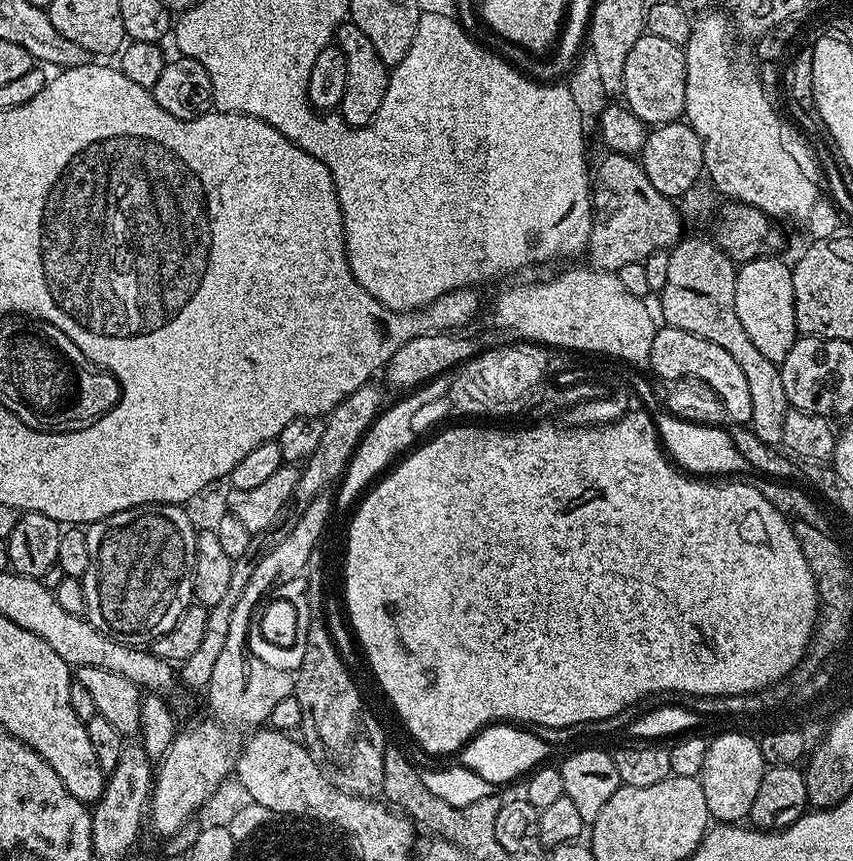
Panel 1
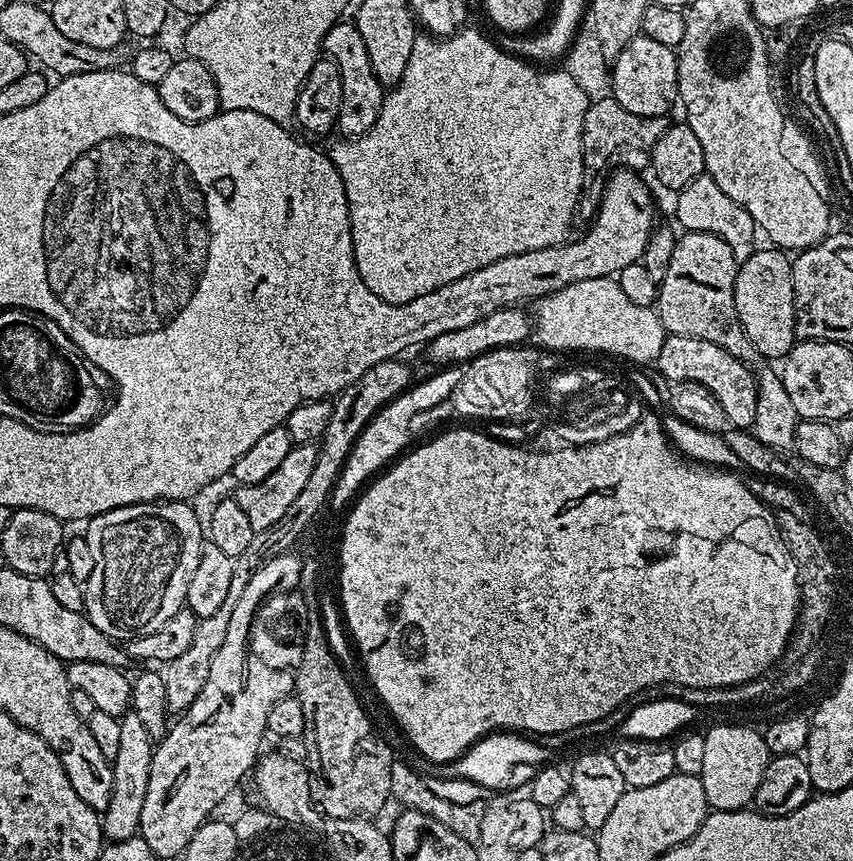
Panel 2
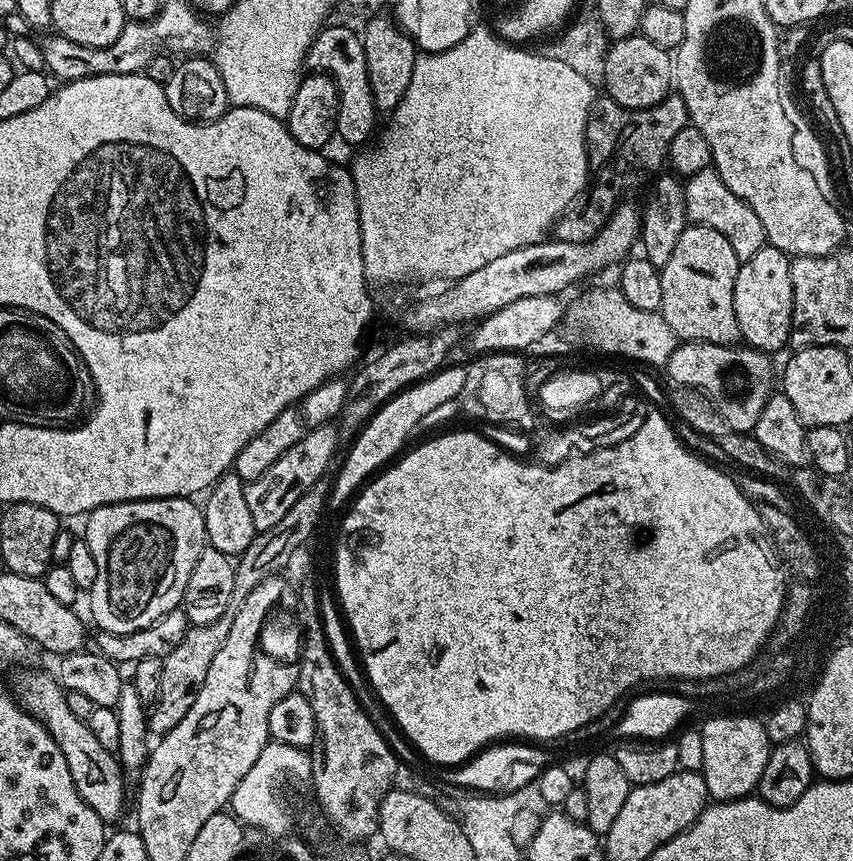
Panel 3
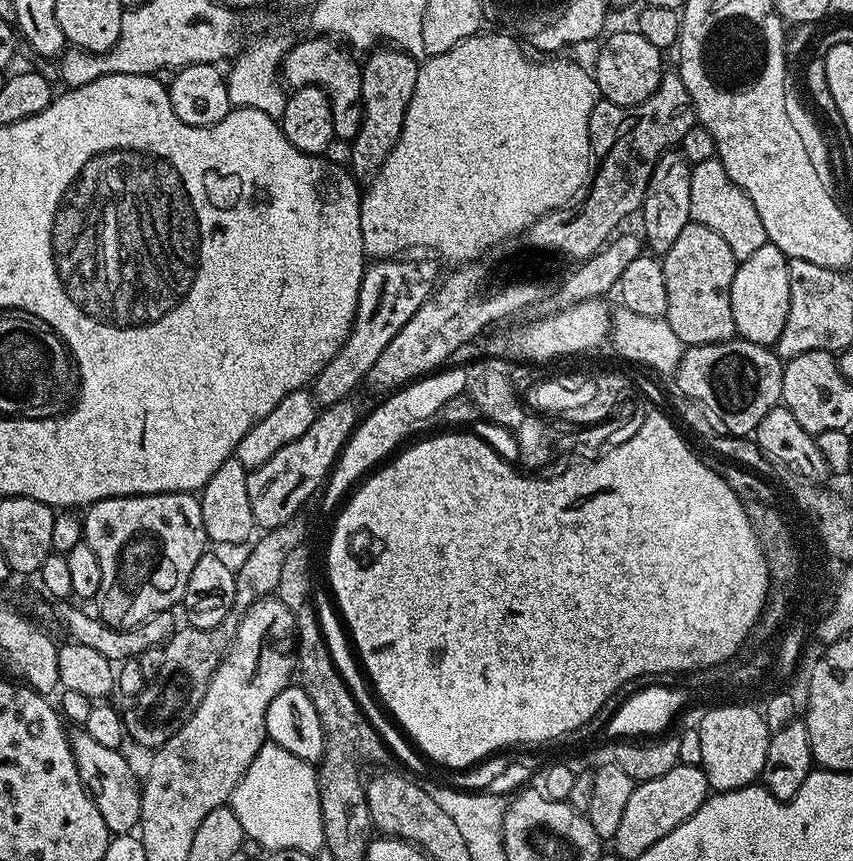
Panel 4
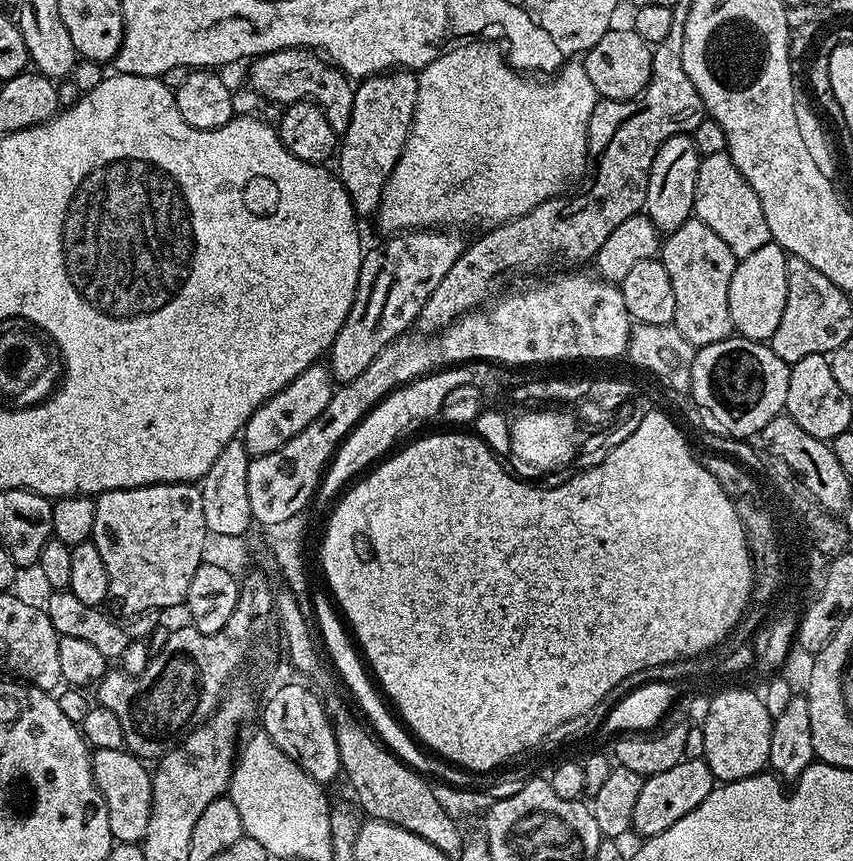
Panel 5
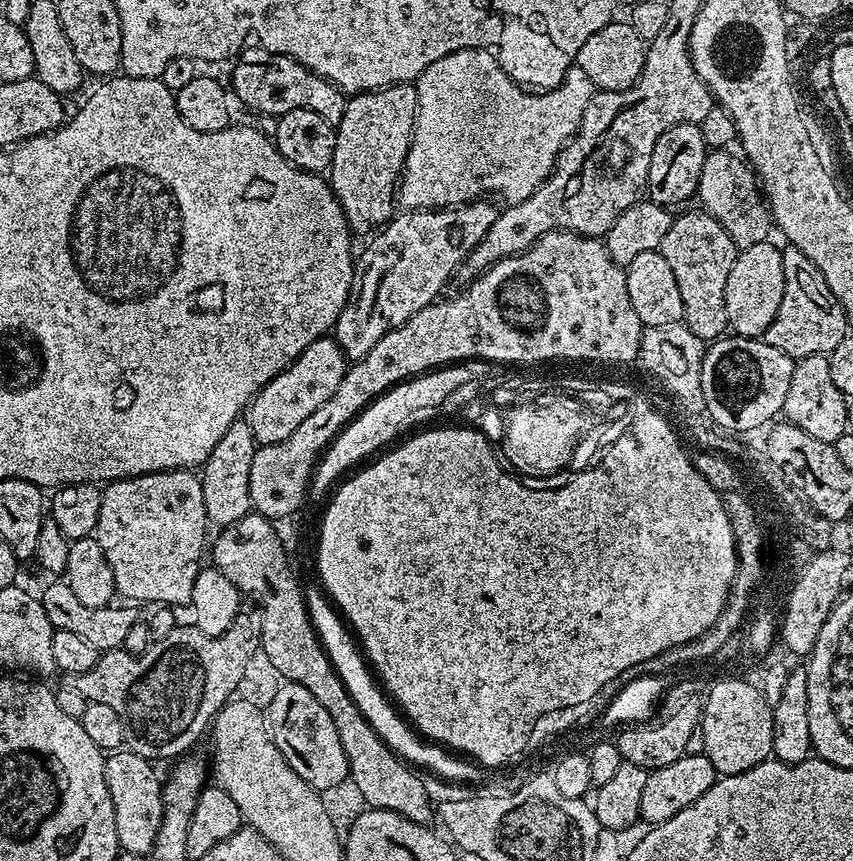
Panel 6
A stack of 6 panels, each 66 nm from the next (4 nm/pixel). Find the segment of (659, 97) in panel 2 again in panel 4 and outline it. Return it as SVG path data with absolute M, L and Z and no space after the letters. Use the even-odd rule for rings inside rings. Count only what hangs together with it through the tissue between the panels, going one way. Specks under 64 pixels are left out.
M635 30L605 35L599 45L597 64L594 69L596 91L603 99L620 107L634 108L646 102L658 90L666 71L662 50L646 42L642 34Z

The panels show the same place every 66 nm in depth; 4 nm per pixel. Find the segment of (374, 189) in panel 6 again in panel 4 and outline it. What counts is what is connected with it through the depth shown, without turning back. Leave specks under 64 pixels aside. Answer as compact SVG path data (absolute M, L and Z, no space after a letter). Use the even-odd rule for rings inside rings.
M395 46L377 47L368 58L368 61L363 61L360 69L362 78L360 101L364 117L358 134L350 141L352 148L350 171L357 178L375 176L382 162L386 162L390 150L394 150L406 118L406 106L410 106L410 98L414 94L414 82L418 82L420 69L416 57L408 52L401 52Z

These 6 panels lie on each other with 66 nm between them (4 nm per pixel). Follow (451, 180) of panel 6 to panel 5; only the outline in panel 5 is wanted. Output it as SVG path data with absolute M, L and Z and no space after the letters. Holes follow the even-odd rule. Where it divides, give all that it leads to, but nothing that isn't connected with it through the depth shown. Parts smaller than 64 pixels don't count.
M476 38L471 42L460 42L455 46L457 48L449 47L447 50L444 50L440 53L436 60L430 62L425 68L421 68L418 72L418 98L416 99L416 109L414 110L414 118L412 119L412 125L408 131L408 137L406 138L406 146L402 150L402 154L398 158L398 162L394 166L394 170L390 174L390 178L384 184L384 193L380 199L380 206L376 209L374 213L374 220L377 220L380 223L380 228L384 231L384 234L395 234L401 230L415 230L418 228L427 228L429 230L464 230L464 227L469 224L470 227L476 228L475 230L491 230L498 227L500 224L505 224L507 220L513 220L518 218L522 214L526 214L530 210L534 210L534 206L538 206L542 202L551 200L554 196L559 196L565 191L564 188L567 186L571 180L576 180L584 172L584 167L588 164L588 156L590 156L590 149L588 146L588 123L590 122L590 114L593 113L593 109L598 104L598 97L596 91L594 90L594 82L590 82L590 74L586 74L583 63L580 62L569 62L560 69L559 72L555 73L551 78L545 79L548 80L543 84L543 79L533 78L528 74L521 74L517 69L513 68L511 64L508 63L505 53L500 52L495 48L497 46L492 42L485 42L483 39Z

